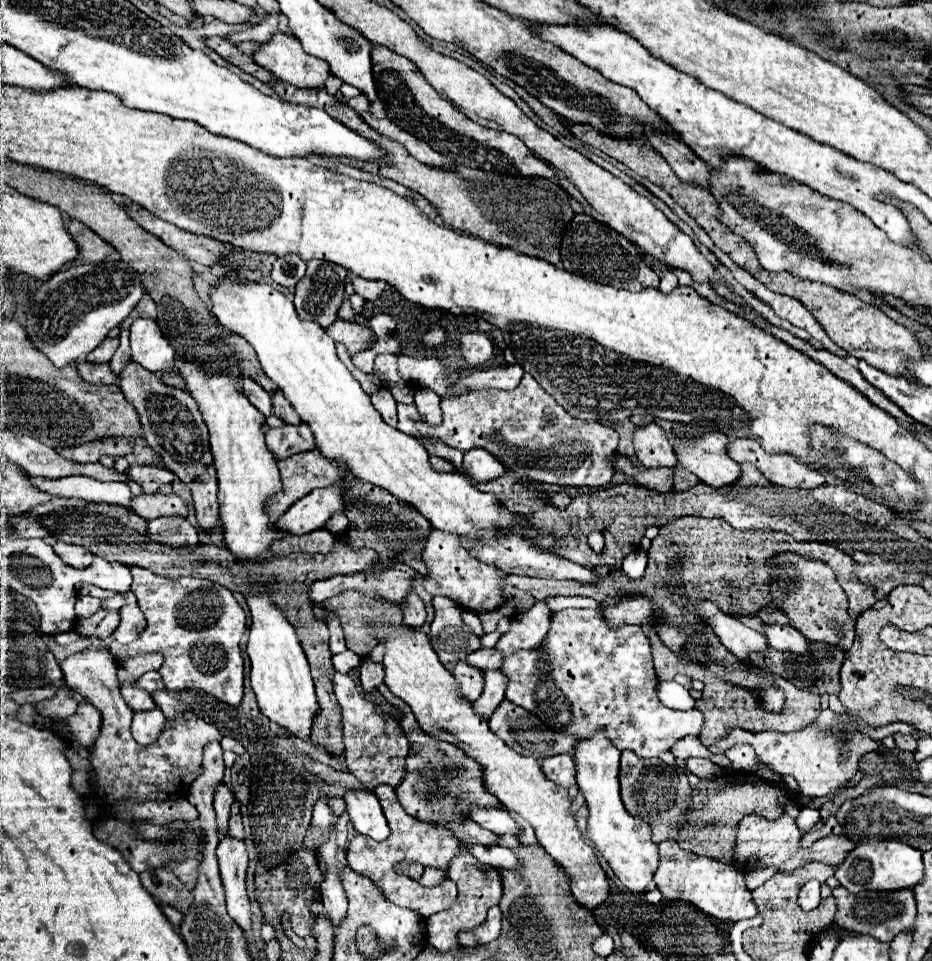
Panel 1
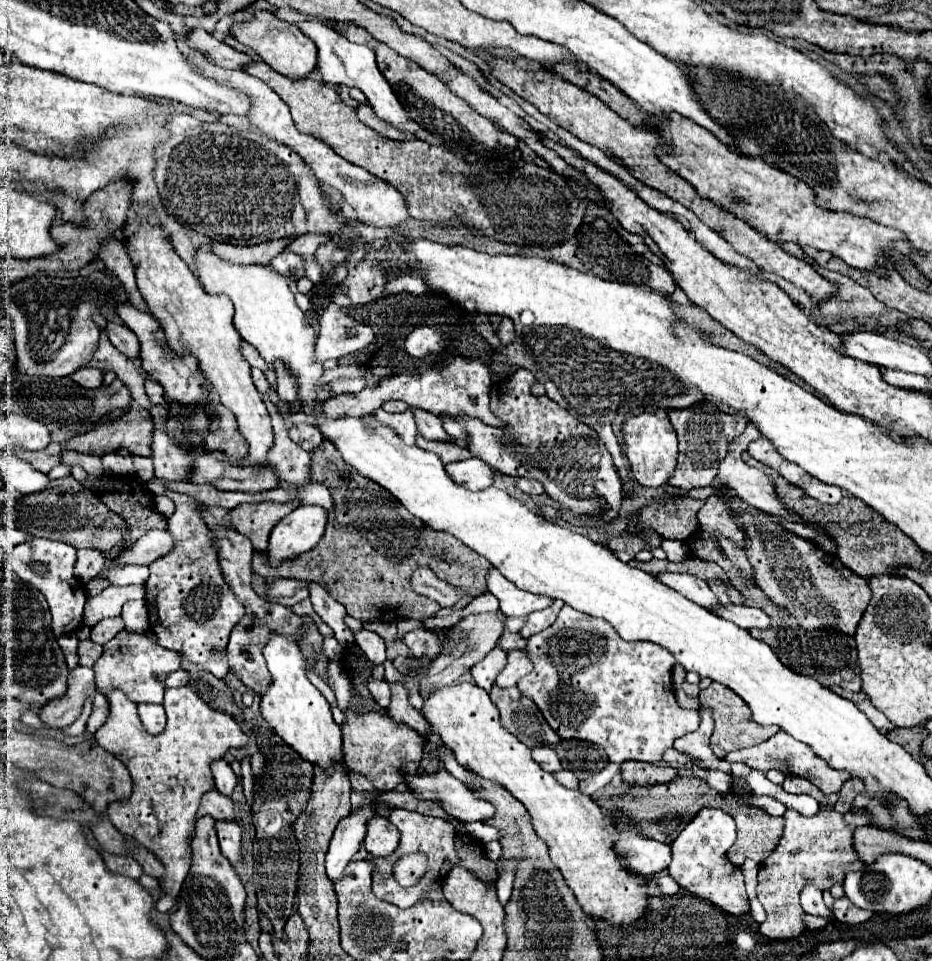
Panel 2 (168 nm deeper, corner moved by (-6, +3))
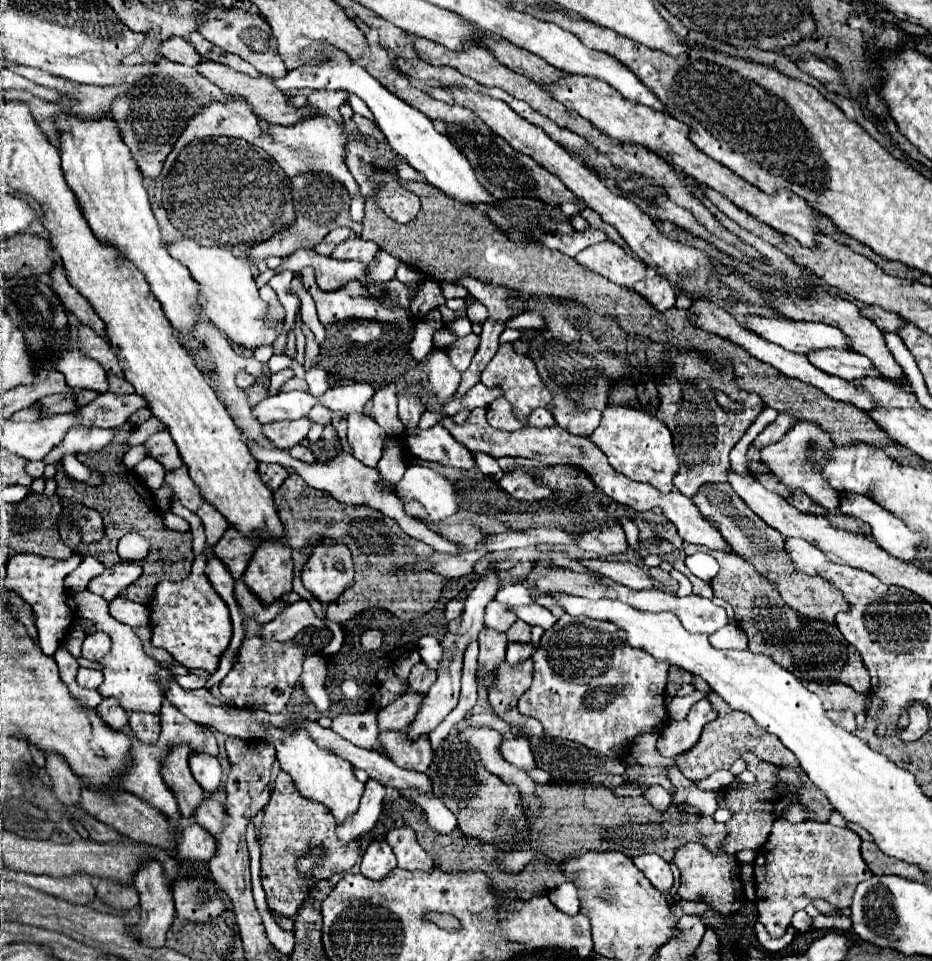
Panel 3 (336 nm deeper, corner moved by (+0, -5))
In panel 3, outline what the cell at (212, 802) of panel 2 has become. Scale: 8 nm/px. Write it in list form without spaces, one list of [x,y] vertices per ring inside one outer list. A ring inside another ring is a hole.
[[[180,746],[164,762],[164,780],[174,792],[184,820],[192,818],[196,808],[208,798],[202,786],[192,778],[188,758],[190,758],[190,750],[186,746]]]

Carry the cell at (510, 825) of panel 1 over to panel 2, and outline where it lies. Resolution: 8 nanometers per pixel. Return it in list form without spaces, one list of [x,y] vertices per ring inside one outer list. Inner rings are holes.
[[[404,768],[404,782],[418,800],[430,800],[440,804],[450,816],[462,822],[486,820],[494,816],[494,806],[474,796],[460,780],[456,780],[450,772],[440,768],[436,774],[414,774],[410,776]]]

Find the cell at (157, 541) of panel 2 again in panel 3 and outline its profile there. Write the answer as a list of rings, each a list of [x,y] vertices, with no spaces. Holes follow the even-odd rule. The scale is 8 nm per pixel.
[[[118,562],[116,566],[106,568],[100,576],[96,576],[88,584],[88,590],[110,602],[126,586],[136,582],[140,578],[140,574],[142,574],[142,562]]]

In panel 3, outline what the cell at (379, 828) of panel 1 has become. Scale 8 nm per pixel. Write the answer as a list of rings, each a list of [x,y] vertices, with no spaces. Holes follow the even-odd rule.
[[[386,840],[370,842],[370,846],[362,856],[360,872],[372,880],[382,880],[394,868],[396,868],[396,858],[388,842]]]

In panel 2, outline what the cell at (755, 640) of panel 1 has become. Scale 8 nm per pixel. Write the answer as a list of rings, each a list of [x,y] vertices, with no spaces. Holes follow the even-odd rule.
[[[662,572],[656,576],[658,582],[662,582],[664,586],[680,592],[684,598],[692,600],[698,606],[704,606],[710,610],[710,606],[716,606],[720,600],[712,594],[712,590],[708,588],[708,584],[692,574],[672,574],[672,572]]]

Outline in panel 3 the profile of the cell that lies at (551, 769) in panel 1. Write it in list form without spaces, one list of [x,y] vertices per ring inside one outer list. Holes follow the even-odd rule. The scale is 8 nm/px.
[[[510,738],[510,740],[504,740],[502,746],[500,746],[504,758],[522,768],[522,770],[534,770],[536,768],[536,762],[534,762],[534,754],[530,750],[530,742],[526,738]]]

